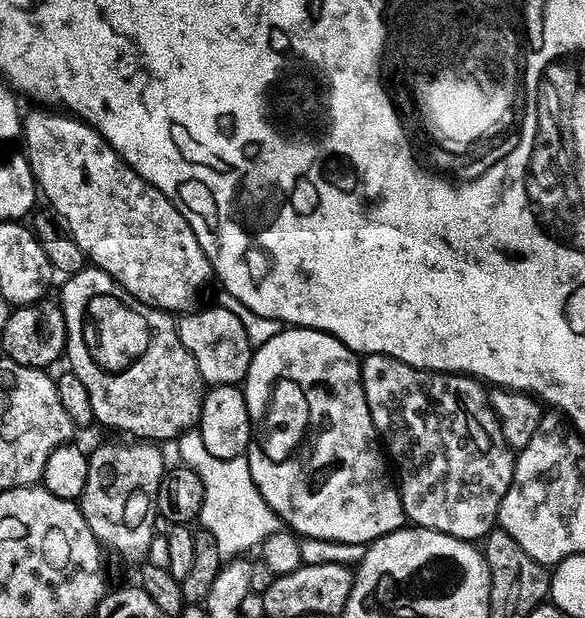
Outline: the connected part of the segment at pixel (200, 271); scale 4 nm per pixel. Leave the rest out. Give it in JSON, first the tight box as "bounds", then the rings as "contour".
{"bounds":[21,109,212,313],"contour":[[[34,109],[38,111],[26,111],[22,120],[21,142],[26,142],[24,146],[24,154],[30,168],[34,174],[34,182],[37,190],[47,199],[49,206],[66,224],[66,229],[70,236],[76,241],[76,245],[80,245],[80,249],[86,255],[87,260],[93,266],[99,267],[104,273],[108,273],[119,283],[128,293],[132,293],[142,303],[146,303],[150,307],[158,307],[161,311],[167,313],[185,313],[195,306],[194,303],[198,299],[198,294],[206,287],[206,282],[212,279],[210,270],[210,262],[204,253],[204,249],[200,249],[200,241],[196,241],[196,233],[192,233],[192,229],[188,225],[188,221],[184,221],[184,217],[176,209],[176,205],[172,205],[172,201],[168,201],[168,197],[164,197],[164,193],[160,193],[160,189],[156,189],[150,183],[146,183],[139,177],[133,169],[118,156],[108,145],[108,141],[104,141],[104,137],[100,137],[98,131],[93,131],[90,126],[83,123],[81,119],[69,114],[63,113],[58,109]]]}

